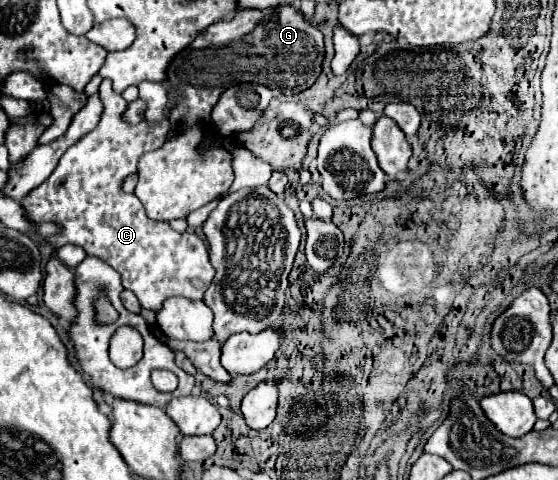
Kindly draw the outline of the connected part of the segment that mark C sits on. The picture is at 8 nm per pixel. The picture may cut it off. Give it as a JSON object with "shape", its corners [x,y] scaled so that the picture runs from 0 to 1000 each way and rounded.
{"shape":[[[185,163],[177,179],[177,196],[185,208],[185,238],[174,267],[152,279],[138,300],[131,300],[109,325],[99,358],[73,388],[56,396],[48,413],[38,417],[41,433],[48,433],[48,450],[56,450],[56,458],[63,463],[91,458],[113,471],[113,488],[88,496],[95,517],[109,517],[113,508],[138,508],[159,533],[174,533],[185,546],[192,546],[199,558],[206,558],[217,571],[220,596],[249,621],[256,642],[285,650],[285,638],[303,617],[332,617],[339,625],[360,625],[364,608],[375,600],[385,575],[385,558],[378,554],[371,513],[364,508],[364,500],[353,488],[314,483],[299,463],[271,458],[260,446],[260,433],[242,404],[217,400],[220,371],[246,358],[249,325],[285,308],[296,296],[296,279],[303,275],[303,250],[296,246],[285,258],[253,254],[249,263],[231,263],[217,250],[217,238],[228,225],[228,213],[217,204],[217,196],[206,196],[199,188],[199,167]]]}

